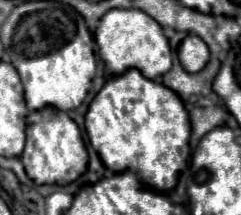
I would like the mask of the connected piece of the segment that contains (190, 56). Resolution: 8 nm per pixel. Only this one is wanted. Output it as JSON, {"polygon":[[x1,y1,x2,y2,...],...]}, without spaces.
{"polygon":[[188,34,178,48,178,58,180,58,180,64,184,66,184,70,200,72,206,66,210,52,208,52,206,42,200,36]]}

